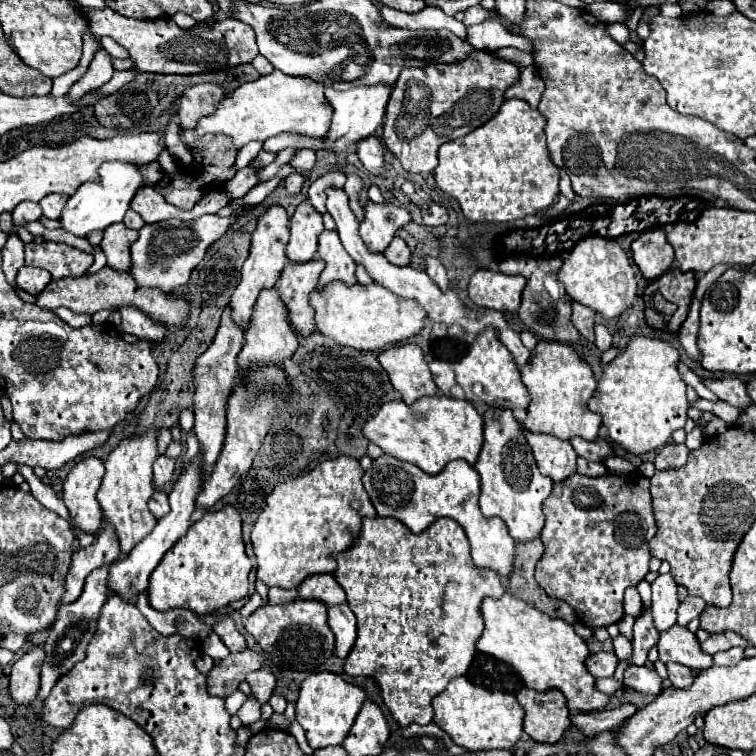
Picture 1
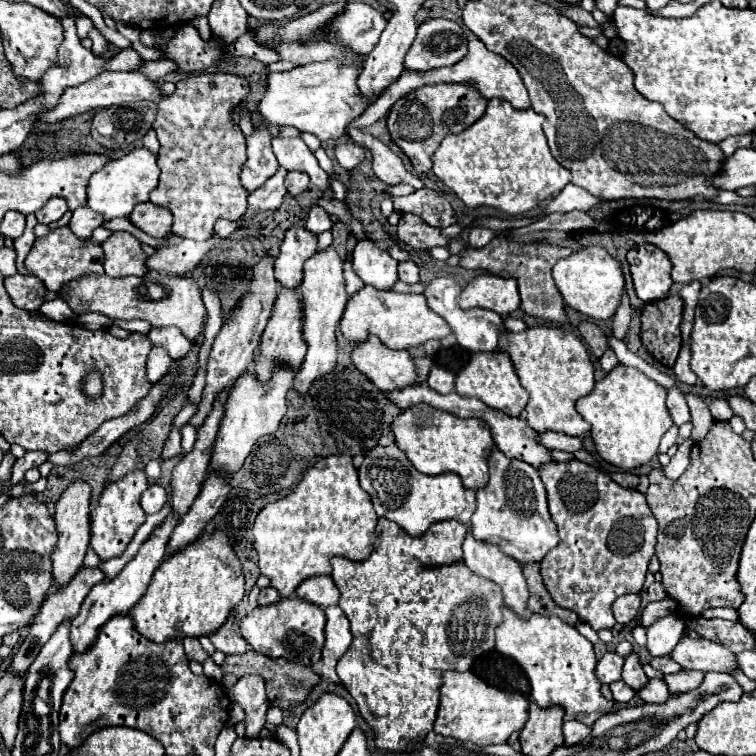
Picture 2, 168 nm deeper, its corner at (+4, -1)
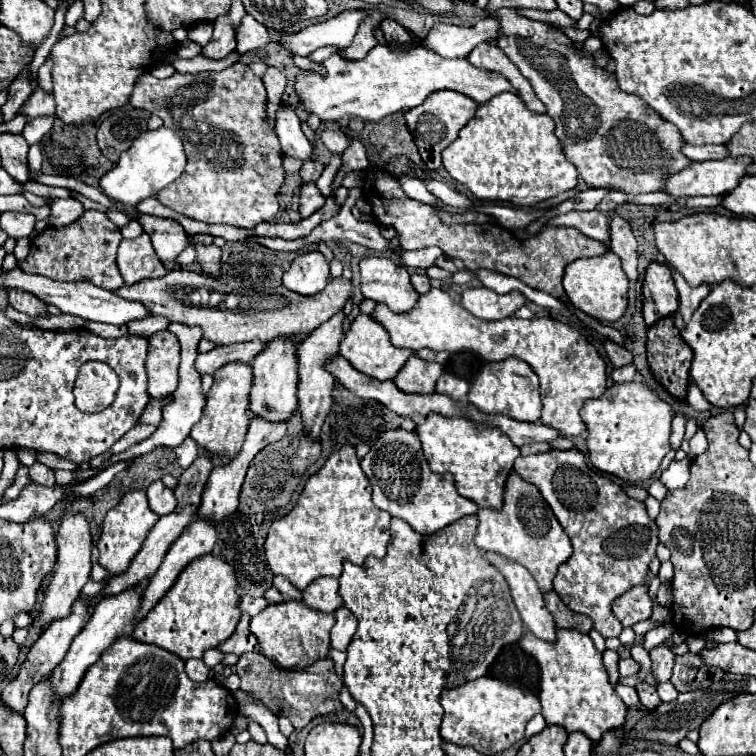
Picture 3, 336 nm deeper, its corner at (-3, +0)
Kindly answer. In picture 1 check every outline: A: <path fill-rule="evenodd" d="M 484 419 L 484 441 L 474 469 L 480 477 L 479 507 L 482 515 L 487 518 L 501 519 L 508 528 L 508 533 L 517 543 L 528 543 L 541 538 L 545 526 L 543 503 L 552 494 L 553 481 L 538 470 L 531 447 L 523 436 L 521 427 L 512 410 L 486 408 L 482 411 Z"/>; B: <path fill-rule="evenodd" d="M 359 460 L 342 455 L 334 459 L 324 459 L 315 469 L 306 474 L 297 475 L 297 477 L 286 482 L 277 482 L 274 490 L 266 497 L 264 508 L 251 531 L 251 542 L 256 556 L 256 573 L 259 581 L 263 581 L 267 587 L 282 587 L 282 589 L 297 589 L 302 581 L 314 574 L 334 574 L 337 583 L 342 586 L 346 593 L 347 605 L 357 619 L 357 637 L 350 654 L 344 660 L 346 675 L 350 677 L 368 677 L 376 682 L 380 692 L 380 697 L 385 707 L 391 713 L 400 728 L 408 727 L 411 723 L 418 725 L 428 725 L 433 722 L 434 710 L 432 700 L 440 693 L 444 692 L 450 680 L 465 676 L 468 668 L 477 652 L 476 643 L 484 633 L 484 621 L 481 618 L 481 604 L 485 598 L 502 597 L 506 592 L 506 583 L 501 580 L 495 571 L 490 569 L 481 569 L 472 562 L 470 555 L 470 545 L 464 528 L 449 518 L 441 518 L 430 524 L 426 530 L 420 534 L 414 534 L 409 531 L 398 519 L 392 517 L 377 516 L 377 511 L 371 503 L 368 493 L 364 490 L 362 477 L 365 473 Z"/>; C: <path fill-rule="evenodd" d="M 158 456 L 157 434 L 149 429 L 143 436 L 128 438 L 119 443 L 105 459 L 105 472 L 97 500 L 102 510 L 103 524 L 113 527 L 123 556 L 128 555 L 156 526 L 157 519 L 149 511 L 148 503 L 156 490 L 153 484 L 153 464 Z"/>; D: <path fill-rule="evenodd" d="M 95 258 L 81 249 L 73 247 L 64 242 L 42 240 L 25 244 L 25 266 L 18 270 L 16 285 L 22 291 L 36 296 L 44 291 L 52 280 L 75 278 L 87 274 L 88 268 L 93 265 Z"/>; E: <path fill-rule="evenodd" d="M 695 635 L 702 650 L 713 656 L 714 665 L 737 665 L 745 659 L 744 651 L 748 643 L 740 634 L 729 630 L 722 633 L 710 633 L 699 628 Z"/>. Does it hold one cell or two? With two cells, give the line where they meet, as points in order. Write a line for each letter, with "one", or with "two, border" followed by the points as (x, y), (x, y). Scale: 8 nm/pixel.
A: one
B: two, border (376, 516), (365, 517), (354, 544), (334, 557), (334, 573)
C: one
D: two, border (25, 266), (44, 268), (53, 279)
E: two, border (744, 648), (737, 645), (733, 646), (719, 651), (713, 656)

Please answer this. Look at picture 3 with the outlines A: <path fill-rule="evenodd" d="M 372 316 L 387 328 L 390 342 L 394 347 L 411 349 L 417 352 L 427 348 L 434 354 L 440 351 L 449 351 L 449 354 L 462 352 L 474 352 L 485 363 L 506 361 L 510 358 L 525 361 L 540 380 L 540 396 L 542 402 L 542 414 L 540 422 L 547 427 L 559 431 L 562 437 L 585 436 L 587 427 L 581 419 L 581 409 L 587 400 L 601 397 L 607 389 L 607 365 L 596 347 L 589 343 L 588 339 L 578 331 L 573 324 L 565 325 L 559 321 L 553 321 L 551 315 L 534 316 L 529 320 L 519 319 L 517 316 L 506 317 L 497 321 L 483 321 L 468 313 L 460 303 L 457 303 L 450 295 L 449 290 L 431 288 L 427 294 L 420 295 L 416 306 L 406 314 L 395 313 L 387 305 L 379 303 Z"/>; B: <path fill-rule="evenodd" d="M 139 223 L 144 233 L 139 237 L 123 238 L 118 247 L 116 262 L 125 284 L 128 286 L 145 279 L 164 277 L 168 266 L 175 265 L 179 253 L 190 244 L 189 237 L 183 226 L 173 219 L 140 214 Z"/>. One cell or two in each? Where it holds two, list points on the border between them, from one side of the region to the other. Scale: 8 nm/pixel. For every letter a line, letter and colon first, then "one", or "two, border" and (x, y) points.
A: one
B: two, border (144, 231), (151, 241), (157, 258), (167, 267)

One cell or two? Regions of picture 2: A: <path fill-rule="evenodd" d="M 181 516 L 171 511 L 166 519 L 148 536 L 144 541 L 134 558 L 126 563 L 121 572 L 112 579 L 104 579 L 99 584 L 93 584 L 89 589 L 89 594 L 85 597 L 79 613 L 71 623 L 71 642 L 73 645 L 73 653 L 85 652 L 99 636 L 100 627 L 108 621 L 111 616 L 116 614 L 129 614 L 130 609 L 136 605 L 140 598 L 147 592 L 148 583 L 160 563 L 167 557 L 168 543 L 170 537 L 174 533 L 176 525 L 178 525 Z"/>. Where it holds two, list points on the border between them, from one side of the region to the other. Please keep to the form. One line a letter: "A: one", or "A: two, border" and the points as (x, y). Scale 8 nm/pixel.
A: one

